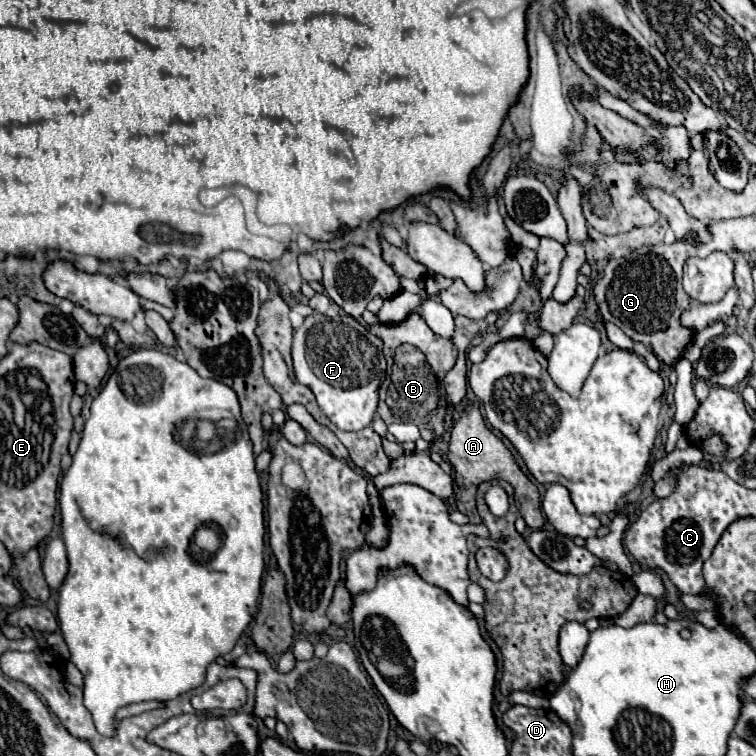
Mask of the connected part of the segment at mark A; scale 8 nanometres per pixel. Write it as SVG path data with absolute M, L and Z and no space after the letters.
M468 405L464 409L462 417L452 427L448 461L454 467L454 475L456 475L456 485L458 485L456 501L458 501L458 509L462 513L466 513L472 523L480 523L480 515L476 513L476 507L474 507L478 485L484 483L484 481L490 481L490 479L504 479L504 481L508 481L514 487L516 505L518 505L518 511L524 517L526 525L530 529L540 529L544 525L544 517L542 517L542 511L540 511L540 495L538 495L536 485L520 471L518 463L514 461L512 453L506 449L502 439L496 437L486 427L480 411L476 407L472 407L472 405Z

